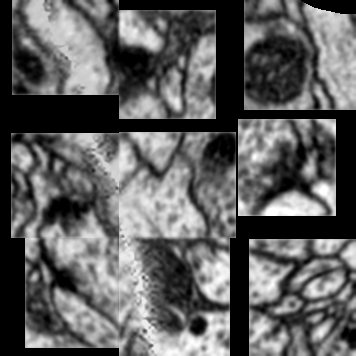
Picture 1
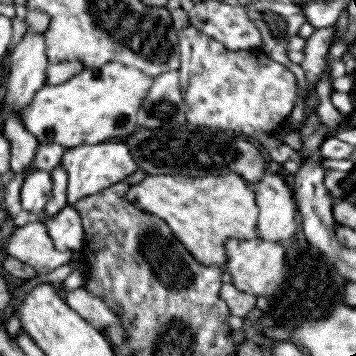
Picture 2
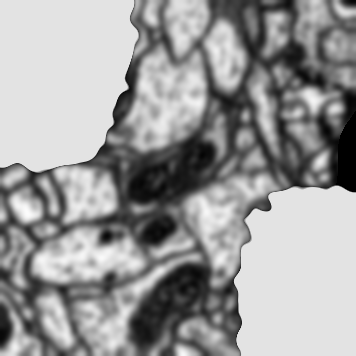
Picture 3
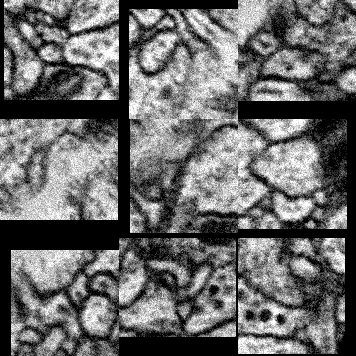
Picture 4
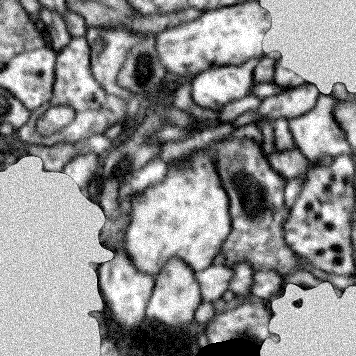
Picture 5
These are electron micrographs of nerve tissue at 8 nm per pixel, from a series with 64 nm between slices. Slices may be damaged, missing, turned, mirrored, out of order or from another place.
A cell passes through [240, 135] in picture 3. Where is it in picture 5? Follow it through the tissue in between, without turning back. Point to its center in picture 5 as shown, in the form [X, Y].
[76, 173]

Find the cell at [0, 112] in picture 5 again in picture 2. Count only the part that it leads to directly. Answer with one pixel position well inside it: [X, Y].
[277, 21]

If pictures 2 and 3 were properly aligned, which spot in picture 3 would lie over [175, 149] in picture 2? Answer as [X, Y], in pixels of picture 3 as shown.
[158, 182]

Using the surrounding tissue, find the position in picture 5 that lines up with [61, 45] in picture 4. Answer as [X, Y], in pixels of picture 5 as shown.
[68, 40]

